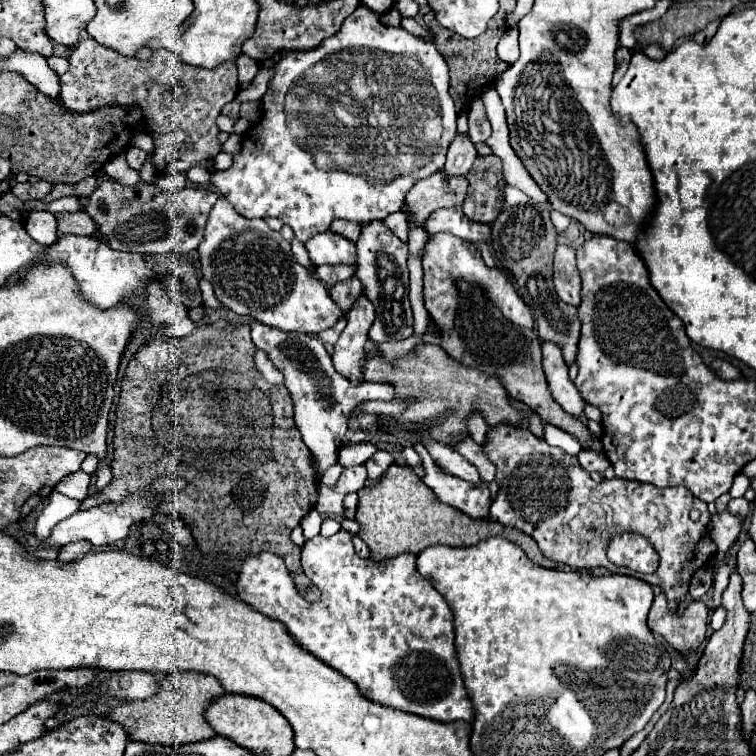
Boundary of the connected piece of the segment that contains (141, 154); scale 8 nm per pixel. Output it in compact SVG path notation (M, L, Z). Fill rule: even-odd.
M130 146L130 150L126 152L126 162L128 162L128 166L134 168L134 170L140 170L142 164L146 162L146 158L148 158L148 152L146 152L146 150L140 150L140 148L136 148L136 146Z

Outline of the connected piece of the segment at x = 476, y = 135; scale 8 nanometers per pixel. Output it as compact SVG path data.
M476 96L470 104L470 132L468 136L472 138L474 144L478 142L486 142L486 138L490 136L490 124L488 124L488 118L484 116L484 104L482 104L482 98Z

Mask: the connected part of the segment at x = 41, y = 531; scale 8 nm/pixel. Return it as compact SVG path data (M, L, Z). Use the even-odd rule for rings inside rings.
M52 492L50 498L48 498L46 508L42 510L42 514L40 514L38 520L36 520L36 532L34 532L36 538L38 538L40 542L44 542L46 536L52 534L52 528L54 528L60 520L64 520L66 516L70 516L72 512L76 512L78 506L80 506L78 500L72 500L72 498L64 496L64 494Z

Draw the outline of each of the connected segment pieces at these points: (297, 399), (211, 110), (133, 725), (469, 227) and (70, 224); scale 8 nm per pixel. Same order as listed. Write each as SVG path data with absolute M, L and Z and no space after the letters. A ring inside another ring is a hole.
M252 322L250 328L252 328L252 342L256 344L256 348L264 350L266 356L272 360L272 364L286 378L286 388L290 390L294 400L296 426L302 434L304 444L314 454L318 476L322 476L322 472L338 460L338 450L342 446L348 424L346 416L352 412L352 408L364 400L392 400L394 388L390 384L372 384L372 382L352 386L342 374L334 370L330 354L326 352L326 348L318 338L296 332L280 332L278 328L268 328L260 322Z
M92 38L80 40L68 60L70 70L60 76L60 100L68 110L88 112L112 104L138 106L156 144L152 162L160 174L186 172L192 166L204 166L210 174L216 172L214 156L222 152L216 118L222 106L232 102L240 90L236 84L236 60L212 70L184 64L170 50L156 50L150 60L138 60L112 50L104 52L104 46L94 44Z
M180 672L180 674L166 674L164 684L160 684L160 692L152 696L152 700L140 702L114 702L114 706L106 708L104 718L110 718L122 724L134 742L146 744L162 744L162 746L184 746L208 740L216 736L212 726L204 718L204 710L210 700L224 696L224 688L214 676L200 674L200 672Z
M446 208L444 212L436 212L436 216L428 220L428 232L430 234L448 232L470 242L490 242L490 226L468 220L462 208L454 208L454 210Z
M58 212L54 214L58 220L58 236L76 234L76 236L92 236L96 232L94 220L84 212Z

